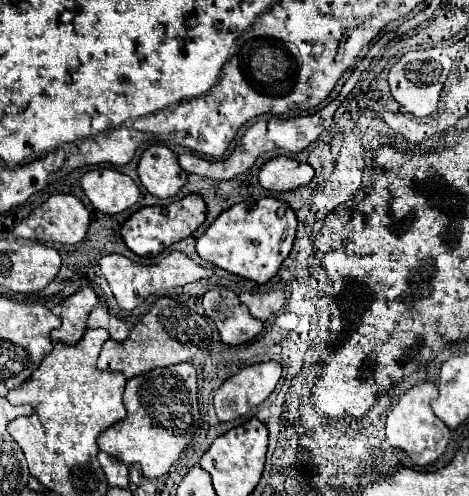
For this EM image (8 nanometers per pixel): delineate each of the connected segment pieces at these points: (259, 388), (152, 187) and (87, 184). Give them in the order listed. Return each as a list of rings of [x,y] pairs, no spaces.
[[[259,362],[239,370],[215,392],[215,412],[221,422],[241,418],[275,390],[281,378],[277,362]]]
[[[163,144],[151,146],[143,152],[137,174],[141,184],[157,198],[175,196],[187,182],[187,172],[177,162],[177,154]]]
[[[111,168],[89,170],[81,178],[81,188],[91,204],[105,214],[119,214],[139,200],[139,186]]]

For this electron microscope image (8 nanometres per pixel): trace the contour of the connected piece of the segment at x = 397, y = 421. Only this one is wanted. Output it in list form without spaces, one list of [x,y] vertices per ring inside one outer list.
[[[423,382],[405,392],[401,400],[391,408],[387,414],[387,444],[389,448],[403,450],[413,464],[427,466],[433,464],[447,448],[449,442],[449,428],[433,414],[431,400],[437,396],[437,386],[433,382]]]

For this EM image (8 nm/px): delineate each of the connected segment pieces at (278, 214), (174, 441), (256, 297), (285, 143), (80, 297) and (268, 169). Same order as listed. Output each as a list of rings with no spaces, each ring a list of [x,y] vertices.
[[[261,198],[259,202],[243,202],[221,212],[221,216],[197,240],[197,254],[203,260],[231,274],[243,276],[257,284],[265,284],[279,272],[283,260],[289,256],[295,230],[297,218],[289,204],[275,198]]]
[[[181,362],[127,380],[123,402],[127,406],[127,418],[109,426],[97,438],[97,446],[101,452],[125,464],[139,462],[143,466],[143,476],[161,478],[179,460],[199,426],[197,372],[193,364]]]
[[[273,290],[273,292],[265,292],[265,294],[243,292],[243,294],[239,294],[239,300],[241,300],[241,304],[245,304],[249,308],[253,318],[265,322],[283,310],[285,294],[283,294],[283,290]]]
[[[355,74],[343,84],[341,94],[329,102],[325,108],[321,108],[319,112],[311,114],[311,116],[297,116],[297,118],[269,118],[269,130],[267,136],[271,142],[275,142],[277,148],[285,150],[285,152],[301,152],[305,150],[311,142],[315,142],[319,138],[319,134],[329,128],[329,124],[333,122],[333,114],[335,110],[341,106],[341,102],[351,94],[351,90],[355,88],[357,78]]]
[[[83,288],[65,298],[61,306],[61,328],[51,332],[51,342],[75,344],[87,330],[87,316],[95,308],[97,296],[93,288]]]
[[[277,156],[263,164],[259,170],[259,184],[265,190],[289,192],[299,186],[309,184],[313,178],[313,168],[307,162],[299,162],[287,156]]]

